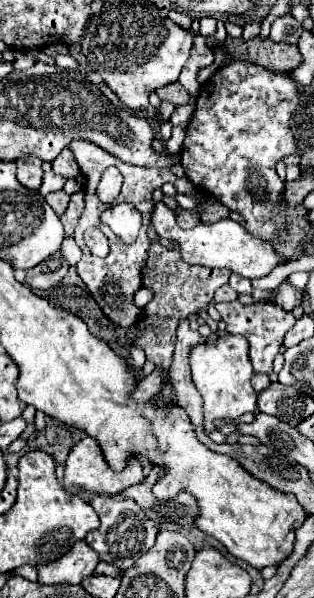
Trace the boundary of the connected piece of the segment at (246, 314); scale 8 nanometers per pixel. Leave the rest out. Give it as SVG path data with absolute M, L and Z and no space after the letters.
M238 300L236 302L222 302L216 304L216 310L220 312L222 320L226 322L226 330L230 334L242 334L246 336L248 344L250 344L250 360L254 366L254 372L258 374L270 374L272 372L272 362L282 346L284 334L294 326L296 318L292 316L292 312L282 310L276 304L250 304L250 306L242 306Z

